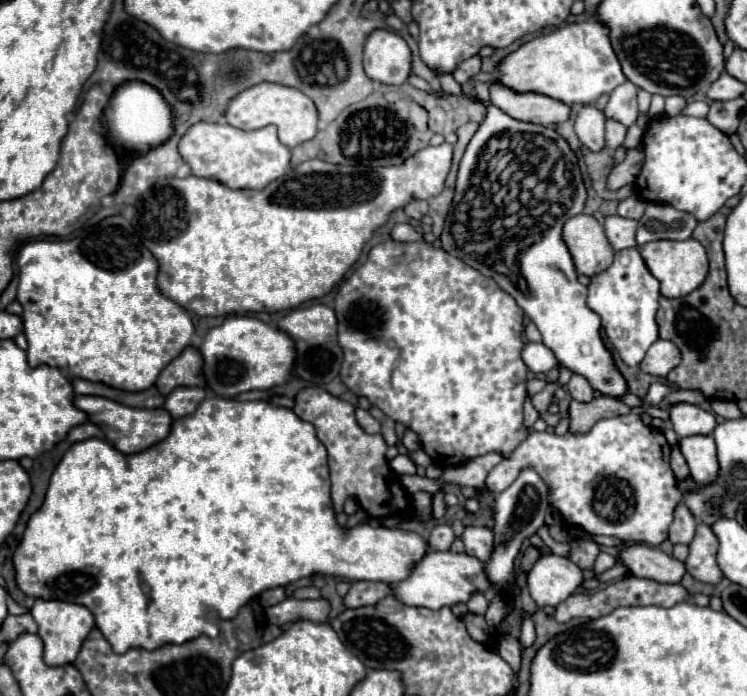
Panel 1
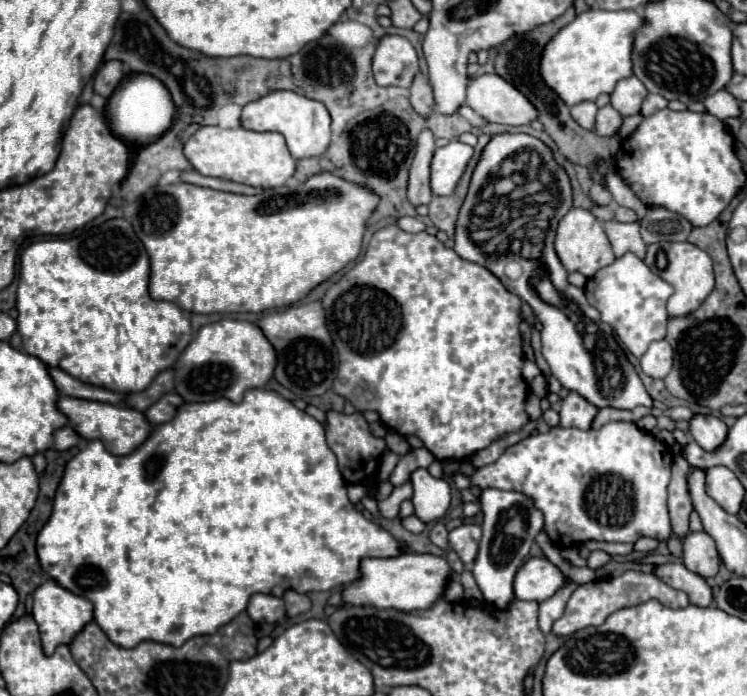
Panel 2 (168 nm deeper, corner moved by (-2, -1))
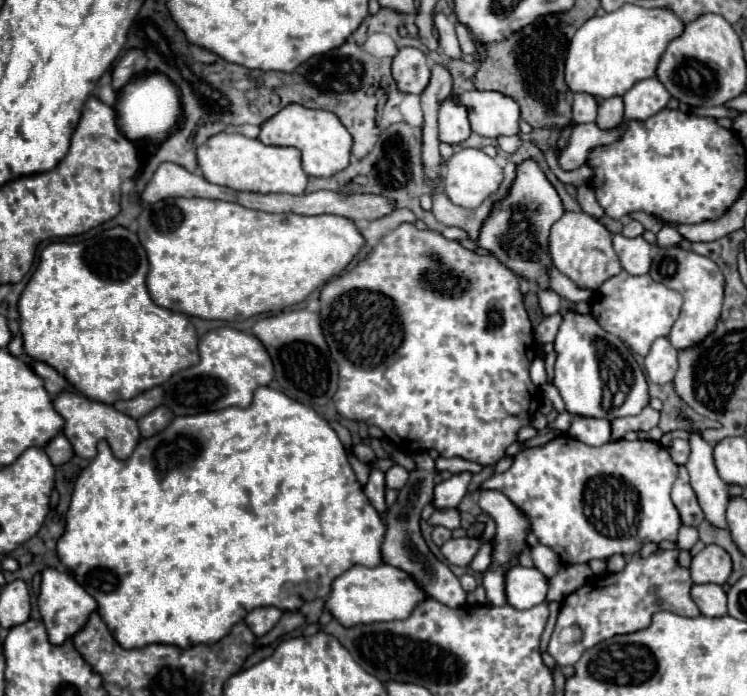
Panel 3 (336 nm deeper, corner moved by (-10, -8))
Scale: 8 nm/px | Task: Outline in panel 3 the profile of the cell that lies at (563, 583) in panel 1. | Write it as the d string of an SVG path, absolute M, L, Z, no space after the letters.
M512 566L506 574L508 604L518 610L534 608L544 602L548 594L548 578L538 568Z

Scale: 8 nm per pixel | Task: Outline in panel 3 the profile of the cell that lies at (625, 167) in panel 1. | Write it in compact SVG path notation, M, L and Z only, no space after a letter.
M582 184L578 186L578 192L576 192L576 198L582 206L582 210L594 218L602 218L604 216L604 208L598 204L596 200L596 194L594 194L594 188L590 184Z

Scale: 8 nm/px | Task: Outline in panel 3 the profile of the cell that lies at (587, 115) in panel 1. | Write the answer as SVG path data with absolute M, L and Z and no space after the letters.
M574 94L574 106L572 106L574 122L576 124L596 122L596 116L598 116L598 102L586 94Z

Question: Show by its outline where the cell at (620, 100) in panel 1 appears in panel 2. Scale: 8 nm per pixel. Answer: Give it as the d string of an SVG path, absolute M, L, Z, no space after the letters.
M632 75L632 77L626 77L626 79L618 81L618 85L616 85L614 93L612 93L612 99L624 99L624 115L632 115L630 109L634 109L634 101L638 99L638 93L640 93L640 105L642 105L648 91L642 85L642 81L638 81L638 77Z

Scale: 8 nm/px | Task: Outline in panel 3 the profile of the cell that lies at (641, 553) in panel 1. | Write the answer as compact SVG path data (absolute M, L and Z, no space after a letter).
M694 584L692 600L704 616L724 616L726 614L726 592L718 584Z

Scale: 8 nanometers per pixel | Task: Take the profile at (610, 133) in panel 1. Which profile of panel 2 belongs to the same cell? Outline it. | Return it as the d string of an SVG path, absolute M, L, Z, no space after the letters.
M606 105L606 107L598 109L594 133L598 133L600 137L612 137L620 129L620 125L622 125L622 117L612 105Z

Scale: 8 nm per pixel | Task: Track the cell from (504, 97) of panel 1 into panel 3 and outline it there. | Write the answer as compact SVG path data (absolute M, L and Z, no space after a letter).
M472 90L460 94L460 104L470 110L472 132L488 138L520 134L520 106L514 98L496 90Z

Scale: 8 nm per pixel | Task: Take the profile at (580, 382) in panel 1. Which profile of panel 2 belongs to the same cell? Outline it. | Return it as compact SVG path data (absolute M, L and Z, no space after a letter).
M568 393L568 397L562 401L560 425L586 431L592 427L596 413L598 413L598 409L594 405L590 405L586 399L582 399L578 393Z

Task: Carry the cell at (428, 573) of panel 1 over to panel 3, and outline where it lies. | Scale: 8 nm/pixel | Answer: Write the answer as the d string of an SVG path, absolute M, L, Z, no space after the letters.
M380 564L376 568L352 566L334 580L330 598L326 602L326 610L330 610L332 616L346 626L372 624L372 622L404 620L424 600L426 600L424 590L408 572L400 568L394 568L390 564Z

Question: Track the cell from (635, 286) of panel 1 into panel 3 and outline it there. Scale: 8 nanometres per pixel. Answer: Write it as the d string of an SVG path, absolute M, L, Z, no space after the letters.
M620 272L606 280L590 298L590 312L598 324L602 324L606 332L618 336L640 356L646 356L650 352L650 346L656 338L670 334L680 308L682 296L676 290L658 284L650 274L632 276L628 272Z

